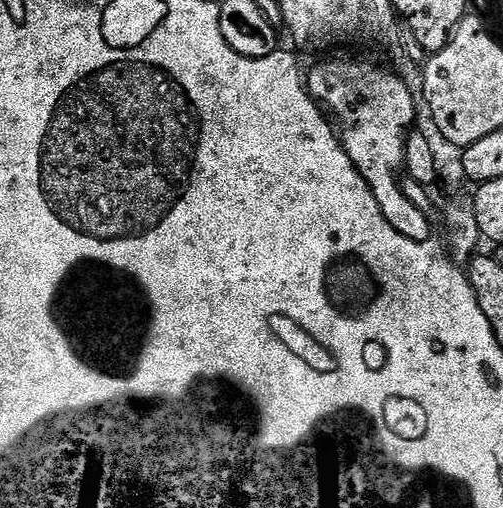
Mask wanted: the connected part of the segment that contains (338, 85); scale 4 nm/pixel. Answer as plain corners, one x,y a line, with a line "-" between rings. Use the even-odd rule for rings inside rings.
321,63
310,75
308,72
307,90
322,108
333,110
332,118
339,124
339,138
345,145
345,151
363,181
367,181
375,201
379,201
379,209
383,209
383,217
387,217
391,229
403,233
403,237
411,237
411,241
430,242
429,219
412,203
410,193
403,191
397,175
397,170
400,172
404,168
405,141
409,132
414,130
416,123
413,122
417,119
417,103
408,85
395,72
376,67
373,63

